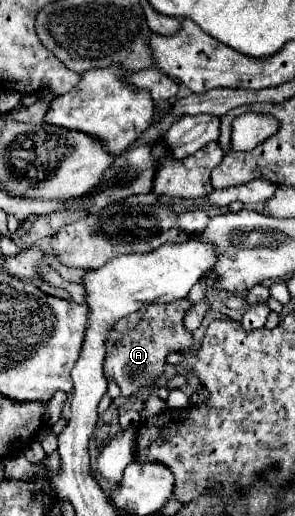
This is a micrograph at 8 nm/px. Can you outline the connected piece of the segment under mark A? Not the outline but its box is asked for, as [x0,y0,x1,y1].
[103,298,193,396]

